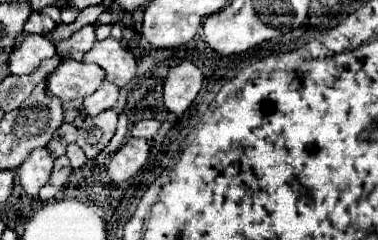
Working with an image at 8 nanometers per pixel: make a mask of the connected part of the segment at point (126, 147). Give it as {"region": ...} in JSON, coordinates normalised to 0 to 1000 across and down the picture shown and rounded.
{"region":[[[339,571],[333,596],[302,638],[296,671],[286,679],[286,729],[302,763],[323,763],[365,721],[365,704],[386,679],[397,613],[381,579]]]}

